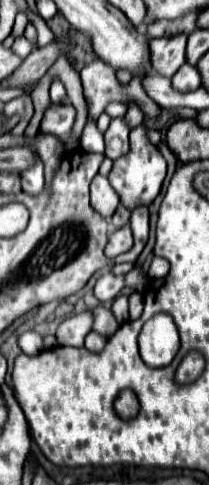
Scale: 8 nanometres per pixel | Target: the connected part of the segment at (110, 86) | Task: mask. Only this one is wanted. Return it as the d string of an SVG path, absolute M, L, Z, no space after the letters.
M93 60L79 74L83 82L83 94L89 100L89 112L93 118L99 118L99 114L111 100L123 100L125 104L129 100L135 100L147 116L159 118L161 108L147 96L147 92L139 88L135 80L131 80L129 86L121 86L115 78L115 72L111 72L111 68L103 64L103 60Z

